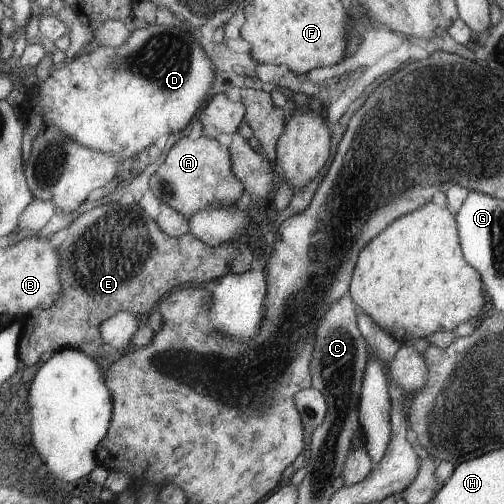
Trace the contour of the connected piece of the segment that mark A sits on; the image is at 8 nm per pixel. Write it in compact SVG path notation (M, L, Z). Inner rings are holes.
M203 134L195 140L181 137L167 151L157 170L149 174L148 189L161 204L166 204L187 217L208 207L229 207L243 193L241 183L233 176L229 155L227 147Z

